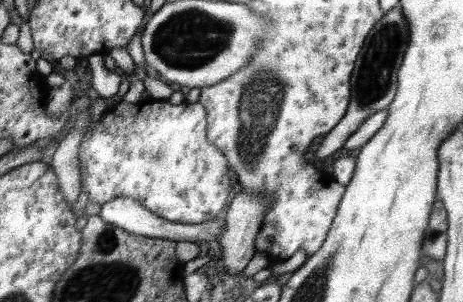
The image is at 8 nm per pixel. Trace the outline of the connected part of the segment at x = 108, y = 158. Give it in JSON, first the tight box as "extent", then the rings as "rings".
{"extent":[78,99,232,224],"rings":[[[123,99],[112,105],[113,107],[106,111],[101,111],[97,114],[95,119],[90,119],[88,126],[84,128],[80,146],[78,146],[78,161],[80,161],[80,175],[81,175],[81,188],[88,193],[88,199],[92,203],[108,203],[114,197],[130,197],[136,203],[142,205],[144,209],[150,211],[158,217],[166,219],[166,221],[179,223],[179,224],[195,224],[213,220],[217,217],[218,213],[222,211],[228,203],[230,191],[232,191],[232,183],[230,183],[230,167],[226,156],[220,151],[213,143],[209,142],[207,138],[208,121],[207,114],[203,105],[198,101],[190,103],[184,101],[178,105],[173,105],[169,100],[152,100],[141,101],[138,103],[128,103]]]}

